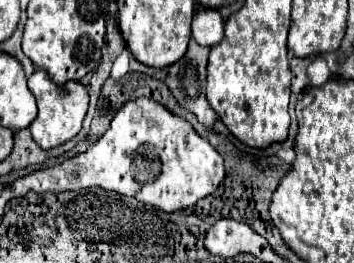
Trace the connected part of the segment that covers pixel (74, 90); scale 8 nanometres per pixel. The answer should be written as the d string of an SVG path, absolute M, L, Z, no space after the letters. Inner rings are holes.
M37 70L31 78L29 78L29 90L37 100L37 108L39 114L33 120L33 124L29 126L33 140L43 148L55 148L65 144L67 140L71 140L73 136L77 136L77 132L81 130L81 122L87 114L87 106L89 106L89 94L87 88L81 82L67 82L67 84L55 84L49 80L47 72Z

